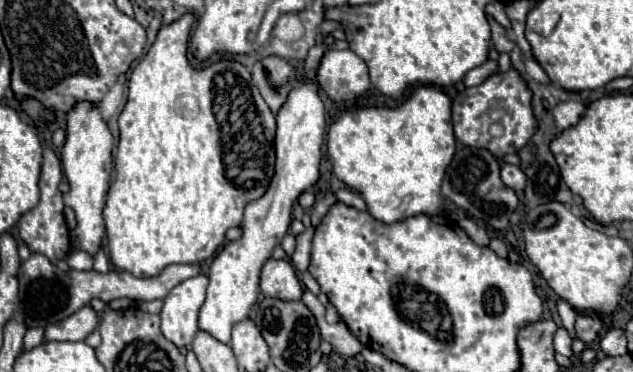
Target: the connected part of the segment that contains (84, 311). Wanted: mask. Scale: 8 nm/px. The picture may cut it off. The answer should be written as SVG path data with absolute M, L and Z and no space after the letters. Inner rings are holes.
M82 307L74 315L66 317L60 323L54 323L44 329L46 341L84 341L96 327L98 315L90 307Z

